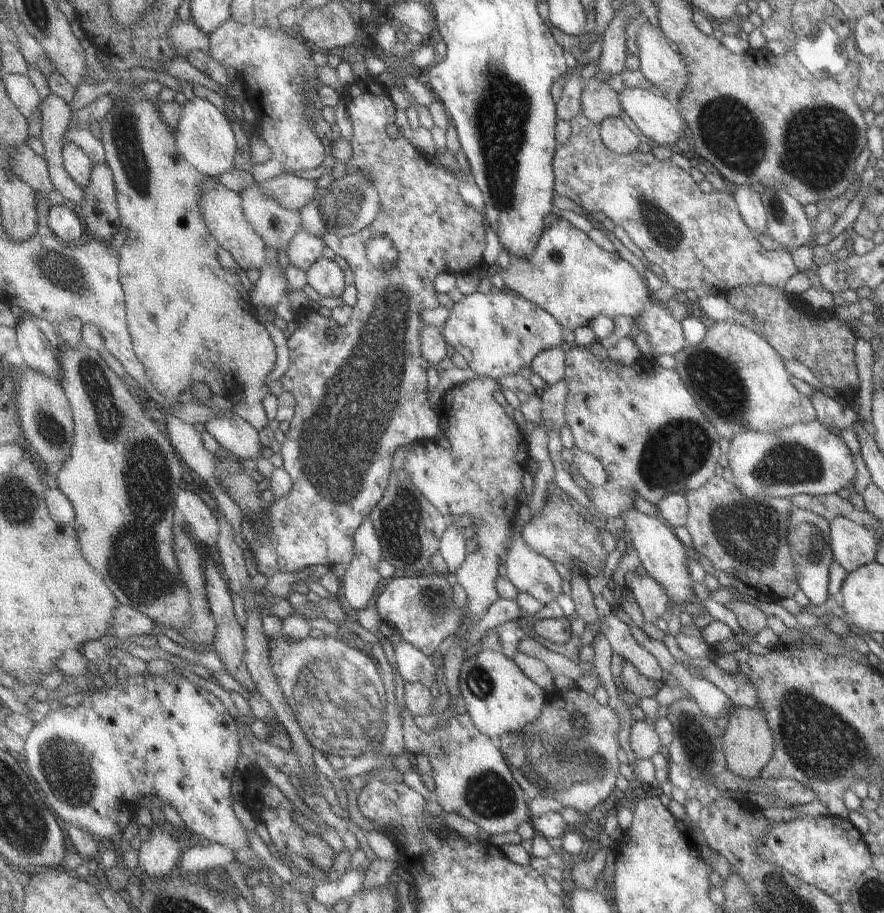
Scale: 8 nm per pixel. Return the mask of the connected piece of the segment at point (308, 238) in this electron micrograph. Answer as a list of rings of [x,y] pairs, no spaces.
[[[301,229],[292,240],[291,248],[287,254],[291,260],[291,265],[310,271],[310,268],[324,257],[326,247],[326,242],[321,235]]]

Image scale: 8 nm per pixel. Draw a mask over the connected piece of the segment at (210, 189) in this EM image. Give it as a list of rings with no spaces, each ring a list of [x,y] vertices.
[[[208,177],[201,185],[203,218],[210,227],[211,234],[219,244],[234,254],[238,265],[245,271],[263,270],[268,258],[268,244],[245,218],[243,199],[240,193],[221,184],[215,177]]]

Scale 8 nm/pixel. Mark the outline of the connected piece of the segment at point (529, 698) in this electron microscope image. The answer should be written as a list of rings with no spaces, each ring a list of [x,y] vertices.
[[[480,650],[465,661],[461,694],[467,703],[467,714],[472,723],[490,739],[498,739],[528,726],[539,717],[546,702],[546,690],[527,678],[511,658],[492,650]]]

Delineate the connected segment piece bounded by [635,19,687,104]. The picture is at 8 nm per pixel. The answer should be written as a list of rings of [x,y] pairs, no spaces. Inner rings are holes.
[[[646,19],[639,27],[635,44],[638,48],[638,72],[647,82],[664,92],[670,103],[676,104],[687,80],[687,71],[679,52],[670,48],[670,41],[659,26]]]

